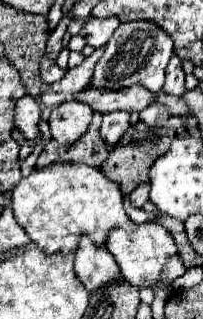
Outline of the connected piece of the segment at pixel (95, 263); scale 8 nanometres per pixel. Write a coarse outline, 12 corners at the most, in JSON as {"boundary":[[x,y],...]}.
{"boundary":[[80,239],[76,277],[88,293],[120,281],[106,247]]}

